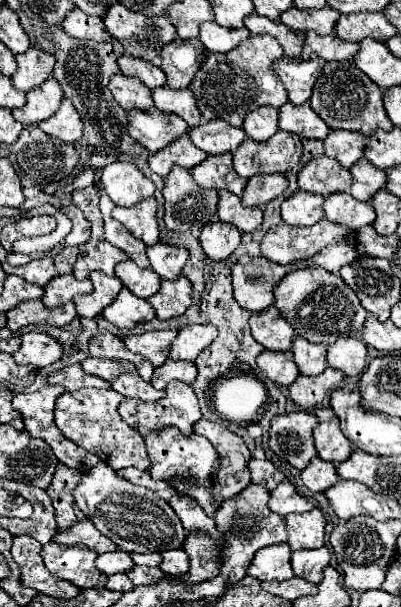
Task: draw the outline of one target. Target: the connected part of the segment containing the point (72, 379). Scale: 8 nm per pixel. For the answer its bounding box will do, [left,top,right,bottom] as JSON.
[49,364,111,392]

